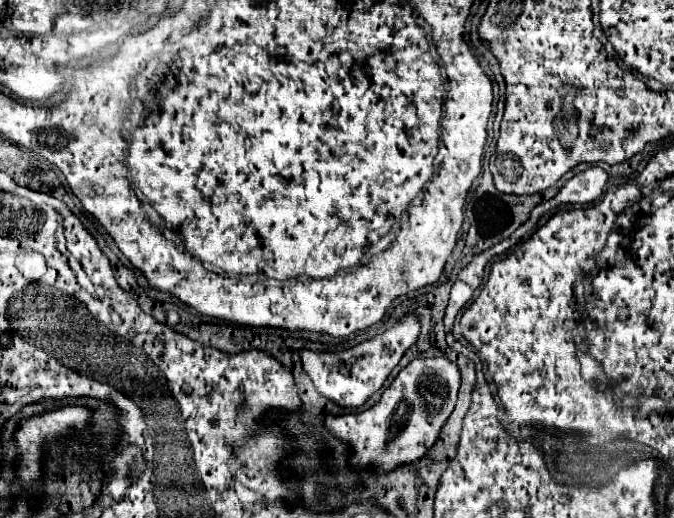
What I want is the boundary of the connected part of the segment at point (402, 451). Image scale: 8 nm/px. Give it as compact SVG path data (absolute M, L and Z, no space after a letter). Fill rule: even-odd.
M415 358L405 366L393 384L383 392L381 400L361 414L327 416L325 424L331 434L347 442L353 448L351 464L357 468L375 466L379 472L393 470L399 464L413 462L435 444L441 426L455 408L459 390L459 368L449 358ZM427 374L437 380L431 382Z

